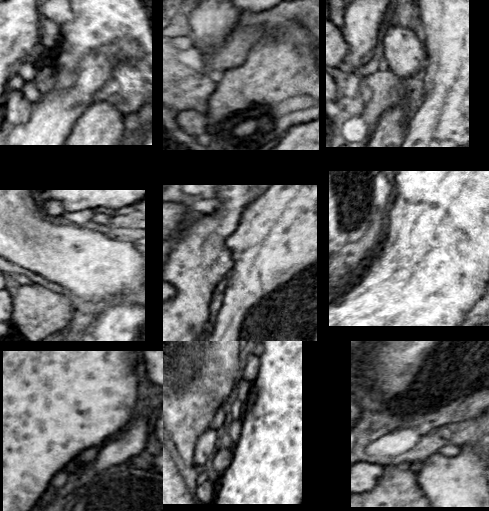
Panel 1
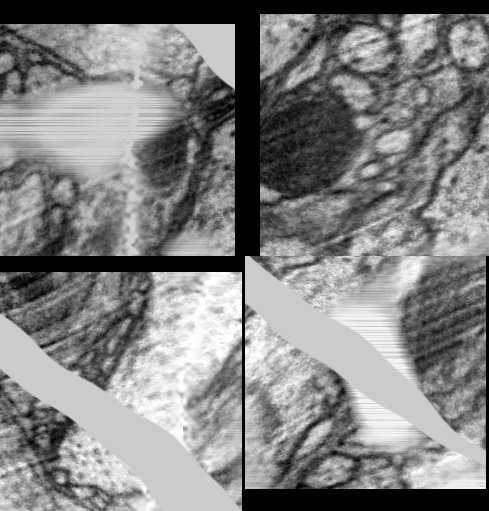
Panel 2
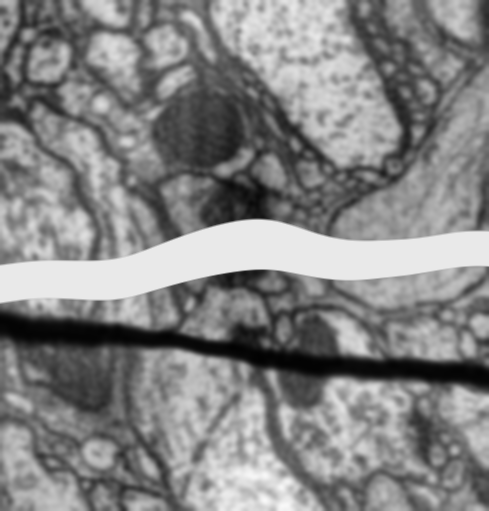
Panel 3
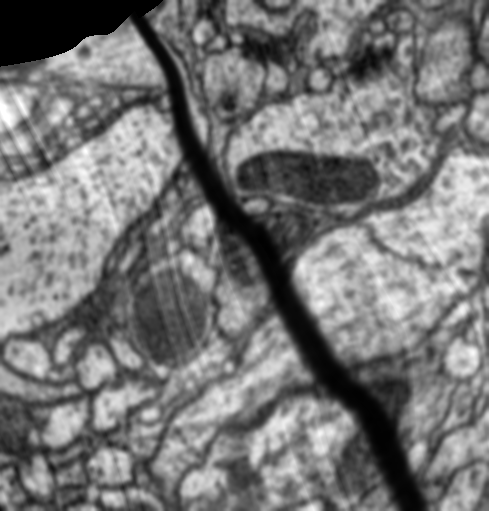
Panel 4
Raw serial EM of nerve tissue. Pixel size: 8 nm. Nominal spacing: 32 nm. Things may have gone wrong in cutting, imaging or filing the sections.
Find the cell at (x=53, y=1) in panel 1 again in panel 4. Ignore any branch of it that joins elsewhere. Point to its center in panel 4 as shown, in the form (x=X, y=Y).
(x=320, y=80)

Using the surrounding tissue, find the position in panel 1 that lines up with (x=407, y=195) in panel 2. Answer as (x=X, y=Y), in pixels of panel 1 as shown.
(x=219, y=220)

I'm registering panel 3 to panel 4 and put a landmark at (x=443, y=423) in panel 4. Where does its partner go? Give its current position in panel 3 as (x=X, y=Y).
(x=44, y=428)

